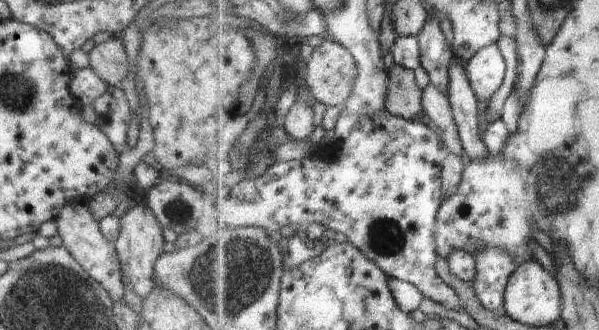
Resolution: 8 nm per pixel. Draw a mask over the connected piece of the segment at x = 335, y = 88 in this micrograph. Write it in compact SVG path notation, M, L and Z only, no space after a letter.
M325 40L320 47L315 49L313 56L308 61L307 86L310 87L317 101L325 106L344 108L353 96L358 66L356 58L351 51L336 40Z

